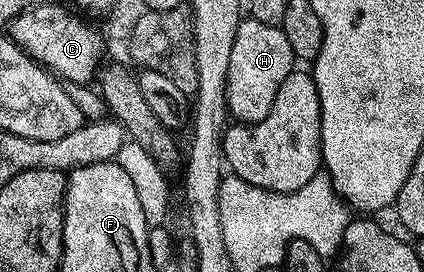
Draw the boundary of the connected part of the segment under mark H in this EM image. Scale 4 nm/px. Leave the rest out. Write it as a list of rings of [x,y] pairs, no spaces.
[[[244,16],[237,27],[237,39],[229,54],[227,76],[227,112],[236,122],[254,123],[265,119],[273,111],[281,83],[293,72],[297,58],[285,39],[285,31],[278,25],[261,23],[255,17]]]

